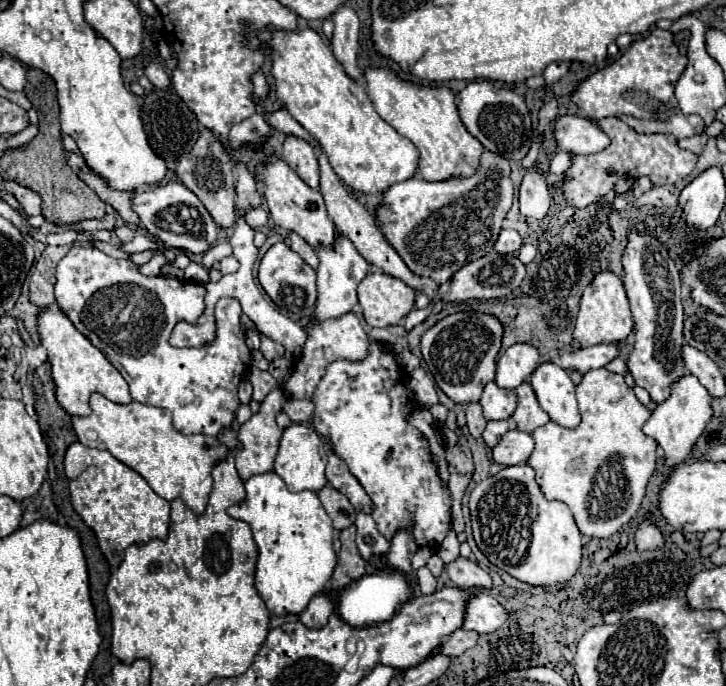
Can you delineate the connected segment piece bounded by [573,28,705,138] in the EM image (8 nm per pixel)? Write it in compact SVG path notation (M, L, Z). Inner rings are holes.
M653 28L643 40L633 42L627 52L581 82L573 94L573 102L587 118L617 116L641 134L673 134L675 138L689 138L705 130L701 116L683 114L673 96L673 88L687 66L687 56L679 54L673 34L669 30Z

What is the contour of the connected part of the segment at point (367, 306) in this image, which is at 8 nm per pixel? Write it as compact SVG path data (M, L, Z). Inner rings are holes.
M371 270L357 292L367 324L377 328L399 324L415 306L415 290L381 270Z

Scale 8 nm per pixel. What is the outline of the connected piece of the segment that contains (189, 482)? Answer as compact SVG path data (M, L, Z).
M97 392L89 398L89 406L89 416L71 416L73 430L77 432L81 444L109 450L119 462L139 472L147 484L165 500L183 498L195 514L205 510L209 492L213 490L211 468L227 454L227 448L221 446L217 438L205 434L185 436L177 432L171 424L171 412L157 406L141 402L115 404Z

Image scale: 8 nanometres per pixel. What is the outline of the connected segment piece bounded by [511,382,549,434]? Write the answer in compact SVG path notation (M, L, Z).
M523 382L521 386L517 386L515 392L519 396L519 404L517 404L517 410L513 412L511 418L515 420L517 430L531 434L535 428L539 428L539 426L549 422L549 416L539 406L539 402L535 398L535 392L533 392L529 382Z

